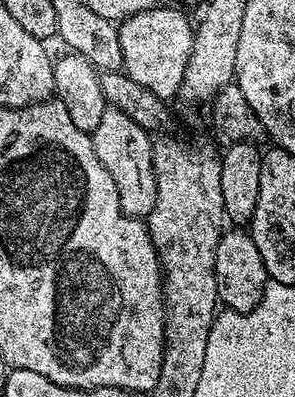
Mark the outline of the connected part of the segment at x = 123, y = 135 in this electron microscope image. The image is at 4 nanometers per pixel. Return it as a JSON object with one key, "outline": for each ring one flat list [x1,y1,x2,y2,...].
{"outline":[[106,107,103,119,93,133,95,154,99,154,99,162,111,174,115,182,115,190,119,190,119,206,126,216,138,218,148,217,150,210,155,206,155,170,153,169,154,141,150,133,140,128,135,121,119,109]]}

